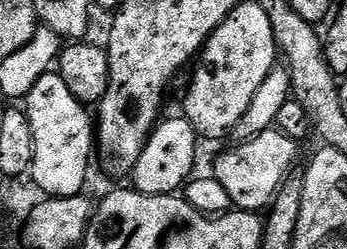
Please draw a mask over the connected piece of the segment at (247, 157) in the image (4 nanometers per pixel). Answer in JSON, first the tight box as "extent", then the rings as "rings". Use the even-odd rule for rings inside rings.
{"extent":[213,127,297,211],"rings":[[[272,127],[257,135],[252,141],[245,141],[223,153],[215,161],[213,176],[229,191],[229,199],[236,209],[263,211],[270,206],[275,192],[283,186],[283,180],[292,172],[297,143],[284,133]]]}

